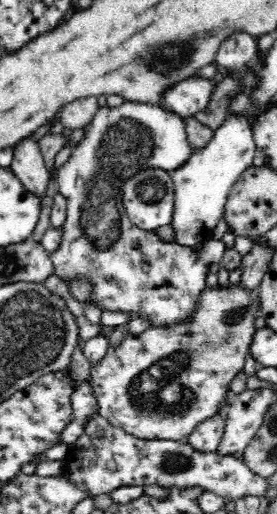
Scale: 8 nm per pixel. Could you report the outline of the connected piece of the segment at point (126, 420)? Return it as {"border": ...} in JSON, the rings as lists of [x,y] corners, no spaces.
{"border":[[[240,283],[218,288],[206,285],[198,297],[196,310],[183,323],[173,327],[145,326],[138,335],[126,334],[118,346],[108,345],[105,356],[90,368],[89,383],[100,415],[140,439],[187,440],[198,424],[219,414],[222,402],[229,398],[230,382],[246,364],[257,330],[254,320],[259,307],[259,295],[244,289]]]}

